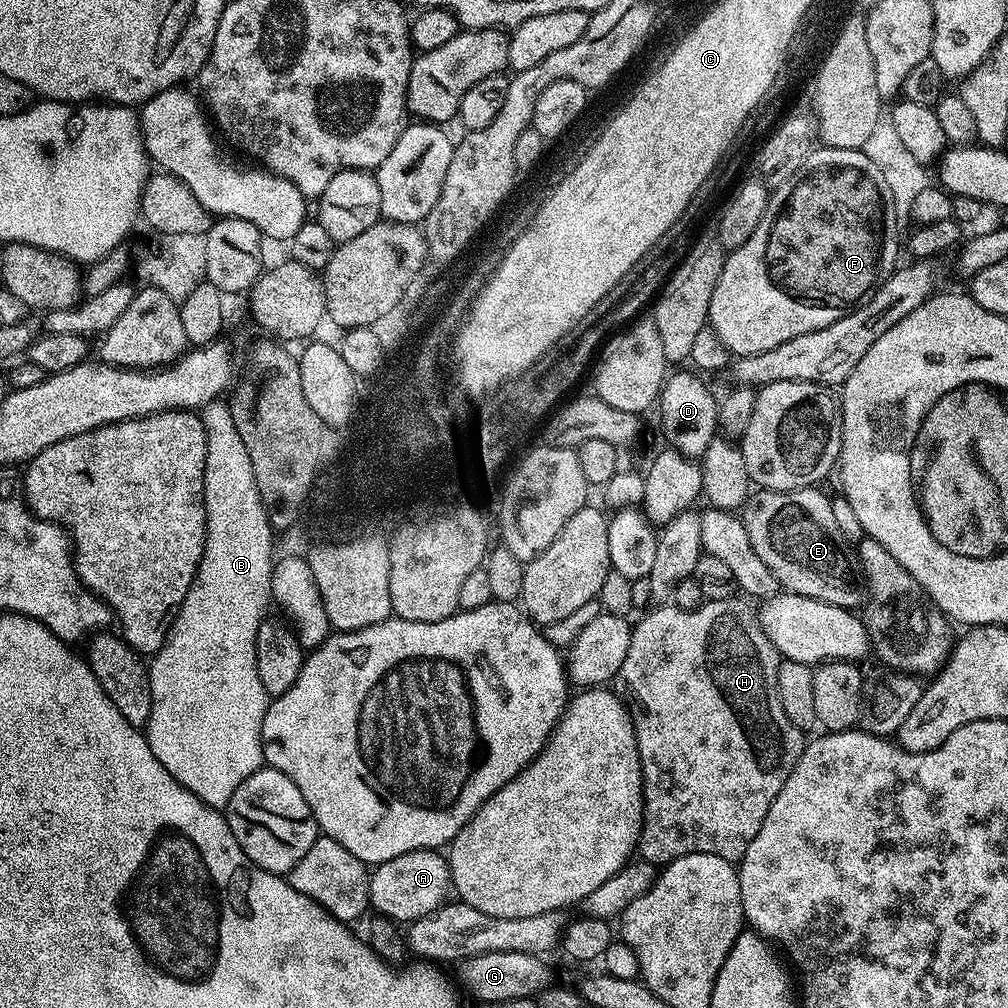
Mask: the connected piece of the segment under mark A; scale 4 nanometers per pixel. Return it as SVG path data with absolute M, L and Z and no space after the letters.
M436 850L398 854L398 858L390 858L390 862L375 865L368 877L371 907L393 922L411 922L438 910L449 899L448 892L450 896L448 862Z

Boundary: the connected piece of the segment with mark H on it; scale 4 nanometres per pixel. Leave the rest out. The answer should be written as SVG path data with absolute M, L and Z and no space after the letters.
M740 594L721 600L705 600L696 608L678 608L668 602L663 606L656 606L660 608L653 607L645 611L641 615L645 616L632 624L630 651L626 653L622 666L618 666L614 691L623 700L632 719L644 783L644 821L640 831L638 856L653 866L669 864L686 854L714 854L718 858L739 862L746 854L746 846L754 842L754 834L758 834L762 822L766 822L766 810L770 810L774 798L778 798L778 790L786 786L790 770L794 770L798 758L804 753L805 733L800 732L798 726L790 722L790 718L786 718L786 710L782 710L782 698L778 698L778 666L782 659L780 651L760 625L757 609L751 608L747 603L751 604Z

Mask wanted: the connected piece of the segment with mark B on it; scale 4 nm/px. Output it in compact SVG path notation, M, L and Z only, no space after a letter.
M221 399L212 400L199 413L202 426L206 430L206 470L204 471L204 509L206 510L206 538L204 539L204 553L200 568L196 572L194 582L178 610L172 623L172 630L168 633L168 640L151 657L148 664L148 677L152 691L152 709L146 725L146 735L150 750L154 750L154 758L166 766L166 770L186 790L193 792L203 804L208 804L217 810L227 809L230 798L250 774L254 774L264 764L264 751L260 735L262 734L262 718L266 714L270 703L270 695L259 684L258 666L256 665L256 635L261 621L265 619L264 607L269 606L272 594L271 580L274 565L274 529L267 518L262 498L259 497L257 483L254 480L253 467L249 455L246 454L245 443L234 426L234 417L227 403Z

